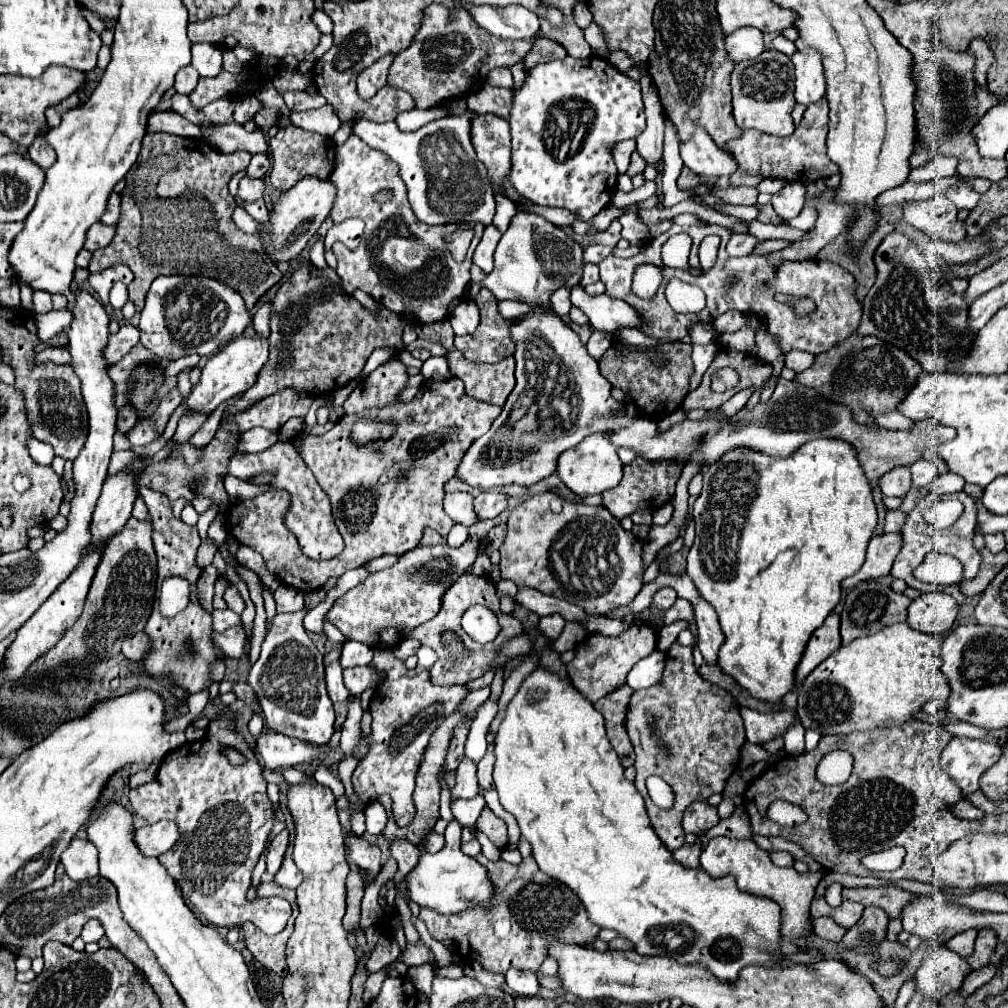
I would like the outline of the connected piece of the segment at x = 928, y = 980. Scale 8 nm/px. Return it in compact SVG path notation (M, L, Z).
M945 944L933 946L917 970L917 988L925 990L929 996L937 996L943 990L941 986L945 986L945 994L949 994L961 988L969 972L969 964L957 952L949 950Z

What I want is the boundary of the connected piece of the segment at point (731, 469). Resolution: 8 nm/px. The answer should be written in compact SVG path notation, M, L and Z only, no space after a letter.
M815 438L813 442L805 442L801 450L789 454L789 458L769 458L767 454L761 454L757 450L729 450L729 454L723 454L721 460L709 464L703 472L703 492L693 504L693 520L695 542L687 556L687 574L689 578L693 578L699 594L715 608L719 624L727 636L725 644L719 650L719 668L725 674L733 676L745 690L751 692L751 696L779 702L783 694L793 690L793 672L801 660L809 636L825 622L825 618L837 606L841 596L841 580L853 576L861 568L867 544L877 526L877 506L873 502L871 484L865 478L865 470L861 470L861 464L857 462L857 450L853 450L849 442L841 442L841 438Z

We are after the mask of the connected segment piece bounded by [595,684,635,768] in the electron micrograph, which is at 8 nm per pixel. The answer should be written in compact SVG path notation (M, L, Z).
M629 684L619 686L617 690L605 694L605 698L595 702L595 708L603 714L605 718L605 728L607 728L607 738L611 742L611 746L615 748L621 766L633 766L635 762L635 750L629 742L627 730L625 730L625 712L627 712L627 704L631 698L633 690Z

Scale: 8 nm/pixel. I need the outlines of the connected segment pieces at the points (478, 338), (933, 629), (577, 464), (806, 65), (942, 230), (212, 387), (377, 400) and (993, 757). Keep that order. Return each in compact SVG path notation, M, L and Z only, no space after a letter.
M487 288L479 290L475 304L481 310L481 322L471 336L455 336L455 346L471 362L501 362L515 352L507 332L511 322L499 314L497 300Z
M927 592L911 602L907 624L919 632L941 636L953 626L957 612L959 606L953 596L945 592Z
M589 434L589 438L585 438L585 442L577 446L577 450L567 450L565 454L559 456L557 476L573 494L579 496L601 494L621 482L623 464L617 456L617 448L613 446L613 442L609 442L609 434Z
M803 50L791 56L795 64L795 100L813 104L825 94L825 68L817 50Z
M941 196L941 198L929 198L929 200L911 200L903 204L903 220L919 230L923 230L929 238L933 240L947 240L947 242L959 242L965 238L965 226L963 222L957 220L957 210L955 206L951 206L949 198Z
M255 334L253 338L245 338L245 336L237 336L233 342L229 342L225 348L221 348L221 352L217 352L215 356L209 358L209 362L205 364L205 368L201 370L201 380L197 386L193 386L191 394L187 396L187 406L189 410L195 412L203 412L203 414L211 414L221 402L229 400L231 396L249 390L249 386L253 386L261 366L265 364L265 358L269 358L269 340Z
M393 358L387 360L351 392L351 396L343 404L345 414L361 414L369 408L383 408L401 402L399 390L403 390L407 382L407 366Z
M955 736L943 750L941 766L955 784L969 784L969 780L979 780L999 758L999 744Z

